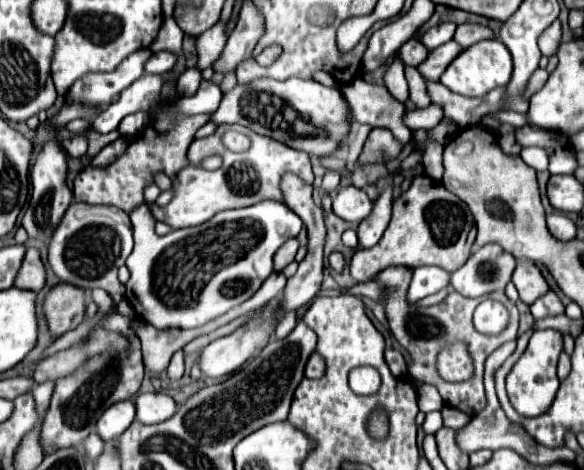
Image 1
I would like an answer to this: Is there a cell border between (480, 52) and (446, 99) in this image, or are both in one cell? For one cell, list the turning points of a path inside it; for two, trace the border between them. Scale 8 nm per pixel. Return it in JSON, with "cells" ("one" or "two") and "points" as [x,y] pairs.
{"cells":"two","points":[[439,81],[443,85],[446,85],[451,91],[454,91],[459,95],[464,95],[465,97],[472,98],[484,97],[493,89],[505,88]]}

